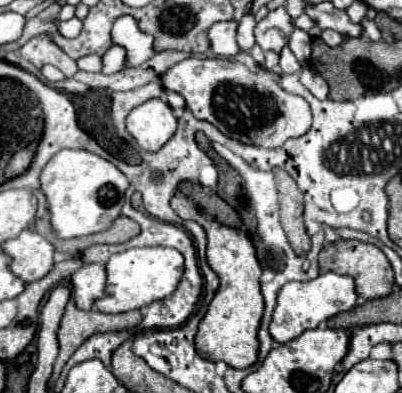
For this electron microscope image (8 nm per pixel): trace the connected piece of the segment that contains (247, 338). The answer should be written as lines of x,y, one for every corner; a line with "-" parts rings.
178,193
172,199
172,209
182,219
198,221
208,233
208,263
220,277
220,287
208,305
204,319
200,321
196,335
196,351
202,359
208,361
224,361
234,369
246,369
258,361
260,341
258,341
258,325
264,313
264,297
260,293
260,275
262,267
256,259
254,245
248,237
246,227
226,227
212,217
206,217
186,195

